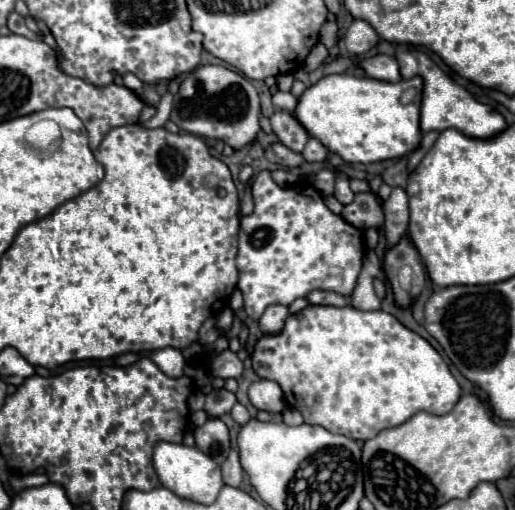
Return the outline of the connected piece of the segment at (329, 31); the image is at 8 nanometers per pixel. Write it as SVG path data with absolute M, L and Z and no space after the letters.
M330 19L322 25L322 31L320 31L320 41L326 45L326 49L332 49L334 43L336 43L336 33L338 33L338 27L336 27L336 21Z

